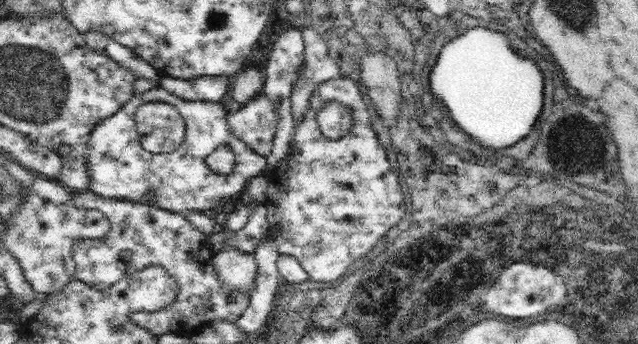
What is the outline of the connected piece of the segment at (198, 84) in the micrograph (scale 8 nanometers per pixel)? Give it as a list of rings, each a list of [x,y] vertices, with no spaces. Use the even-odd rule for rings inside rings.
[[[167,75],[160,76],[157,86],[142,93],[136,93],[130,102],[124,104],[116,114],[101,120],[92,130],[90,140],[88,140],[87,166],[89,176],[92,177],[90,191],[104,198],[133,201],[144,200],[148,192],[152,191],[154,192],[153,204],[180,214],[190,211],[200,212],[200,210],[204,212],[208,208],[214,208],[224,196],[232,196],[232,194],[244,191],[250,179],[263,175],[267,168],[267,157],[260,155],[234,135],[228,123],[226,108],[220,101],[227,96],[226,87],[229,83],[227,78],[228,76],[202,76],[200,79],[184,80]],[[148,102],[167,102],[175,106],[184,118],[185,136],[182,144],[176,150],[154,154],[142,147],[136,126],[136,110],[138,106],[148,104]],[[224,144],[230,146],[230,150],[236,156],[234,171],[230,174],[214,173],[206,164],[206,156]]]

